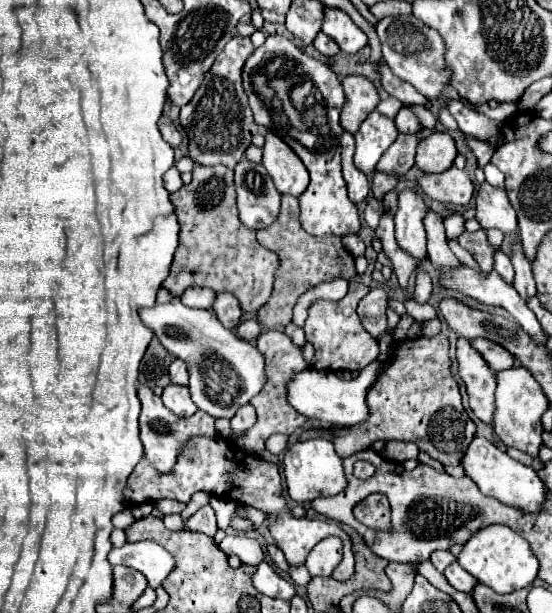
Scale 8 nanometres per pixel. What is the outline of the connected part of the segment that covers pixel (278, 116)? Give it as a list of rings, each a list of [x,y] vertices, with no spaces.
[[[267,37],[265,45],[255,49],[243,67],[243,87],[255,121],[285,139],[311,175],[309,187],[299,197],[303,229],[309,235],[343,237],[359,233],[359,211],[357,205],[349,201],[345,179],[341,175],[339,137],[343,129],[339,125],[339,111],[345,97],[331,67],[305,55],[287,37]]]

